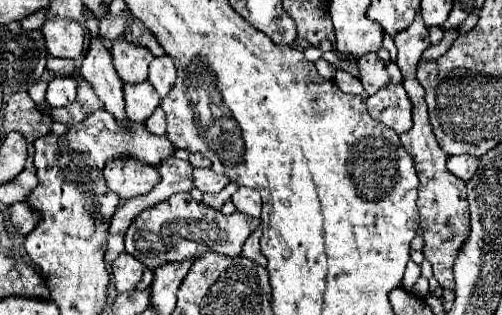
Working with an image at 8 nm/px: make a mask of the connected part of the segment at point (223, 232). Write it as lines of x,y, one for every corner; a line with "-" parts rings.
182,192
182,194
170,196
170,200
164,200
162,204
146,208
146,212
142,212
142,216
138,220
134,220
134,224
130,224
130,228
126,232
126,248
124,248
124,252
134,256
136,260
140,260
150,270
156,270
166,262
182,262
182,260
188,260
188,258
196,260
206,252
218,252
218,254
234,258
234,256
240,256
246,238
258,226
260,226
260,218
252,218
252,216
246,216
242,212
234,212
230,216
224,216
220,210
214,210
214,208
202,204
202,202
198,204
190,194

